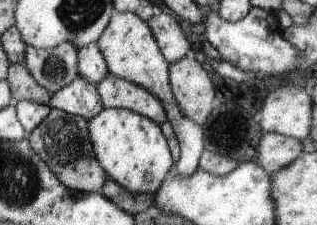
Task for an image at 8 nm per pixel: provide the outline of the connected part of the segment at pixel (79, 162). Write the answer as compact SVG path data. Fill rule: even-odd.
M51 108L47 117L28 134L27 139L34 150L48 163L50 170L58 176L63 185L73 191L100 193L107 181L107 174L94 154L88 120L81 116L69 115L63 110Z

